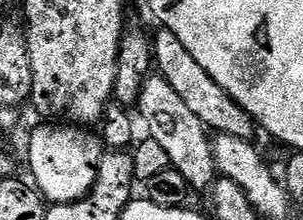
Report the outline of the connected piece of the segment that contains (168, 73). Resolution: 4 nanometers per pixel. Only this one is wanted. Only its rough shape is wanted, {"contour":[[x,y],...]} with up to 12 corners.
{"contour":[[171,30],[153,34],[154,65],[216,135],[254,139],[249,112]]}

